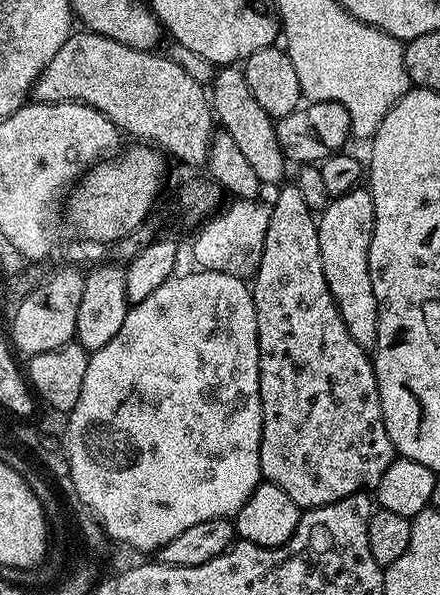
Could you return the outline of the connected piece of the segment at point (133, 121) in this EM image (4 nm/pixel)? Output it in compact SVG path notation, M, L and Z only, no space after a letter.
M89 31L71 32L70 38L56 51L56 56L48 62L48 67L40 71L32 90L34 101L44 103L64 103L79 101L88 107L96 107L130 139L149 143L157 147L163 154L175 157L186 165L205 166L206 156L210 150L210 140L216 132L216 118L207 90L203 82L192 79L180 63L172 63L169 55L148 49L133 49L124 43L116 43L116 39L108 39L99 33Z

